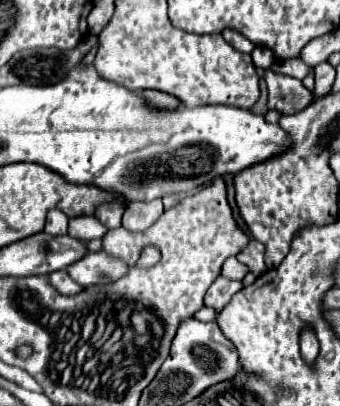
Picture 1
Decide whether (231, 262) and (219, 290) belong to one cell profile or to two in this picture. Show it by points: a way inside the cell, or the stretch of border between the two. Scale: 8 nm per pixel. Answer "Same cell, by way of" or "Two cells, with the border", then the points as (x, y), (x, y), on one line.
Two cells, with the border (221, 276), (227, 277), (228, 279), (233, 279), (234, 281), (242, 282)

